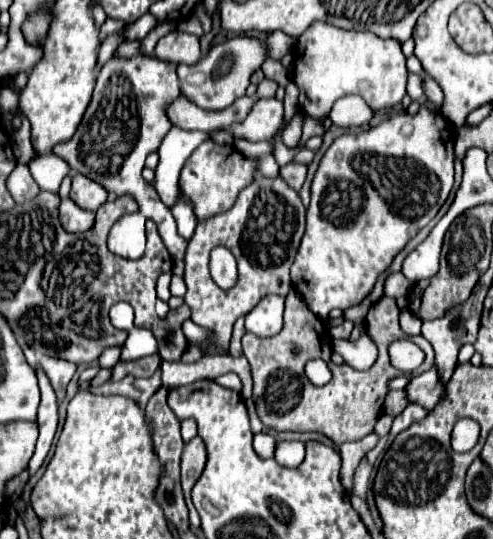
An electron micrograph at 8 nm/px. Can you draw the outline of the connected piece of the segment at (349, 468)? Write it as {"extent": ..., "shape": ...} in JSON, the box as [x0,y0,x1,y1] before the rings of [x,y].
{"extent":[338,434,378,492],"shape":[[[368,434],[368,436],[364,436],[360,442],[340,444],[340,448],[338,448],[338,450],[340,450],[340,456],[342,456],[340,481],[349,492],[353,486],[354,468],[358,466],[360,458],[366,456],[366,452],[376,446],[376,442],[378,442],[378,436],[376,436],[376,434]]]}

